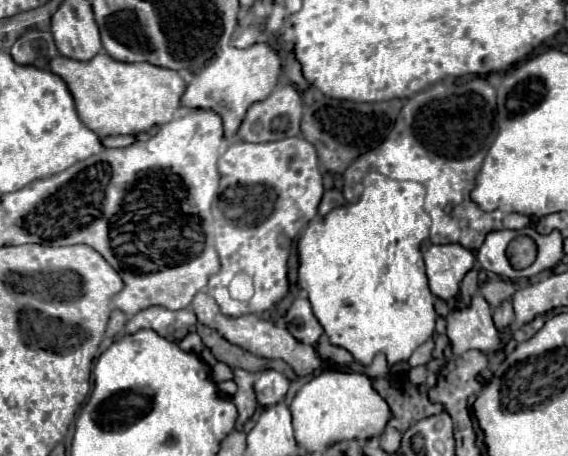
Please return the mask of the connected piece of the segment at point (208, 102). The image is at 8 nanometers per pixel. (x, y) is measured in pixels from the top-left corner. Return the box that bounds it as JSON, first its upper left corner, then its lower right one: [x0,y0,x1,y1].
[181,44,281,140]

